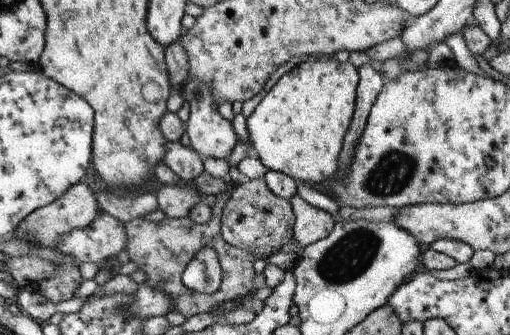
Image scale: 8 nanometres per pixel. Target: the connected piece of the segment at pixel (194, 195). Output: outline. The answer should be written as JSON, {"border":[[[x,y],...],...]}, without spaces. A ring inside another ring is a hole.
{"border":[[[160,185],[156,194],[156,208],[160,210],[166,218],[188,217],[188,212],[192,206],[203,200],[194,186],[165,186]]]}

